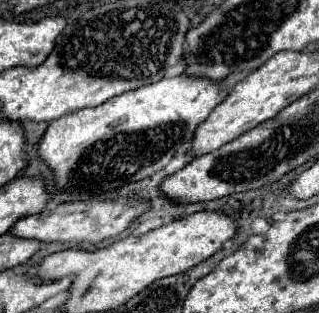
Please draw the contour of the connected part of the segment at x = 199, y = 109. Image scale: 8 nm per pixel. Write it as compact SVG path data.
M163 79L155 85L147 85L143 89L135 89L131 93L113 97L111 101L105 101L99 107L79 109L67 117L51 121L41 141L37 143L37 155L49 165L53 173L55 193L79 193L83 199L113 193L129 181L141 181L161 171L179 151L183 151L183 147L193 139L197 125L207 119L207 115L217 103L221 103L223 97L225 95L219 93L219 83L207 79Z

